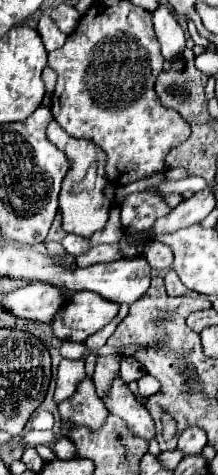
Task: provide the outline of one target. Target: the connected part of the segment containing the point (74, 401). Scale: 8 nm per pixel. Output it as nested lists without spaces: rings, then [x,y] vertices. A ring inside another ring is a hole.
[[[84,378],[82,384],[78,386],[78,390],[74,392],[74,396],[64,400],[58,408],[60,408],[60,416],[66,424],[70,424],[72,428],[86,426],[92,432],[102,428],[110,414],[106,410],[104,402],[98,398],[90,378]]]

